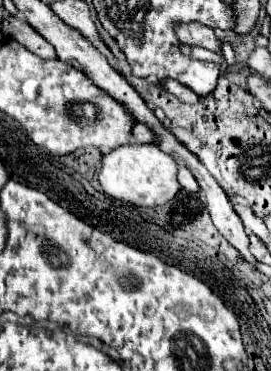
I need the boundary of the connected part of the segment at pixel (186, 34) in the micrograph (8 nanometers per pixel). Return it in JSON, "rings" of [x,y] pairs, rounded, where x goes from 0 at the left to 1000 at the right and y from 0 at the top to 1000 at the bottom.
{"rings":[[[657,62],[657,73],[642,73],[642,89],[686,121],[738,121],[775,137],[812,132],[812,111],[797,105],[790,84],[745,62]]]}

